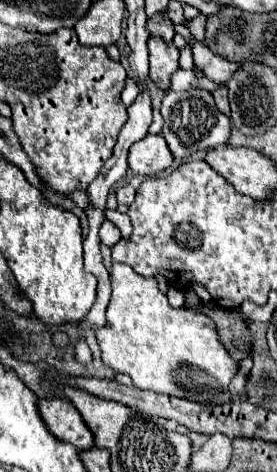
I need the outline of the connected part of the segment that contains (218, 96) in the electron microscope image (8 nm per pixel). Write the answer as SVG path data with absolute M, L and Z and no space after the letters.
M220 83L216 93L214 93L214 99L216 99L216 107L228 115L228 97L226 97L226 85Z

